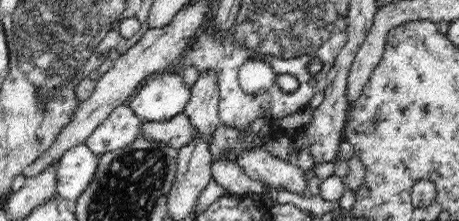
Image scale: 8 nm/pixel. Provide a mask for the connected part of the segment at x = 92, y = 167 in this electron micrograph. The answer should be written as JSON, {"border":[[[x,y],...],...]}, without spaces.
{"border":[[[85,145],[69,149],[57,165],[57,195],[64,199],[79,200],[83,191],[89,187],[100,158]]]}

